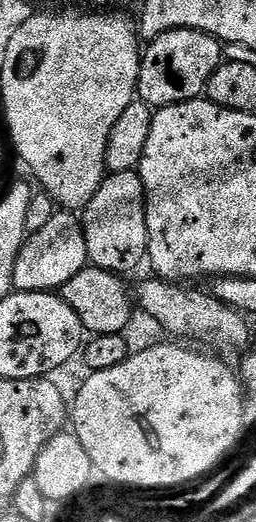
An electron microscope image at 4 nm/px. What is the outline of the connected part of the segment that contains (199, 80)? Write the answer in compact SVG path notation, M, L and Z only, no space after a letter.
M194 29L162 33L143 48L138 77L138 99L153 109L199 99L208 90L210 77L222 62L222 44L212 35Z

